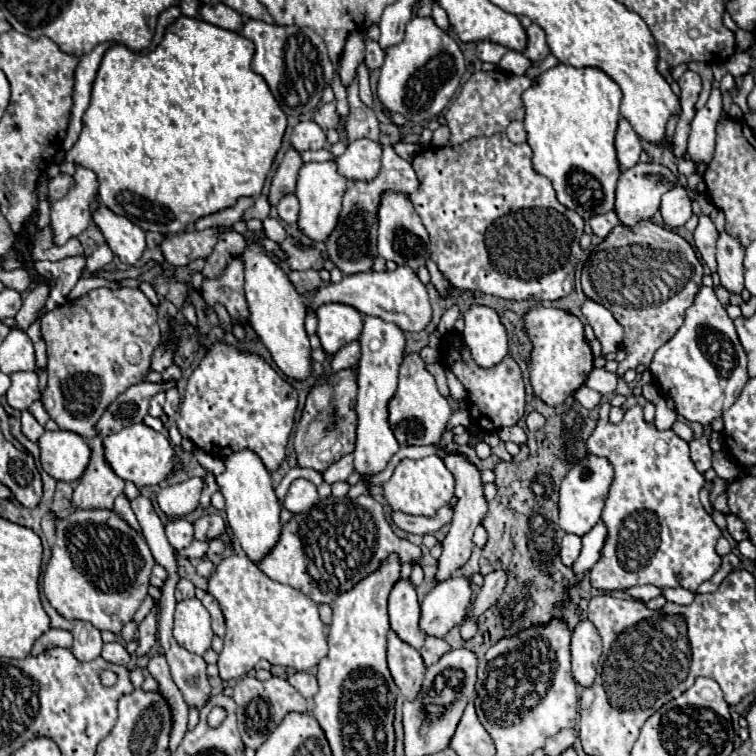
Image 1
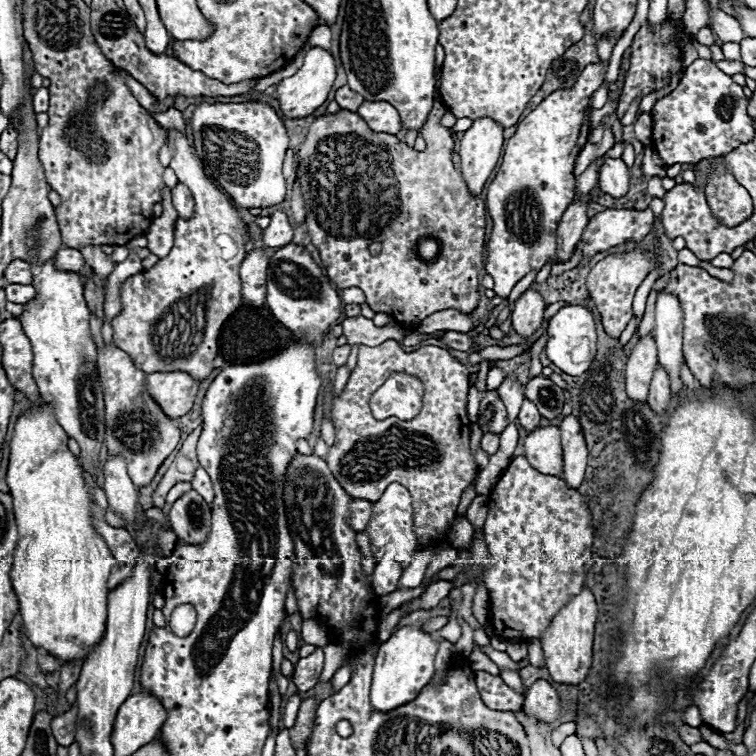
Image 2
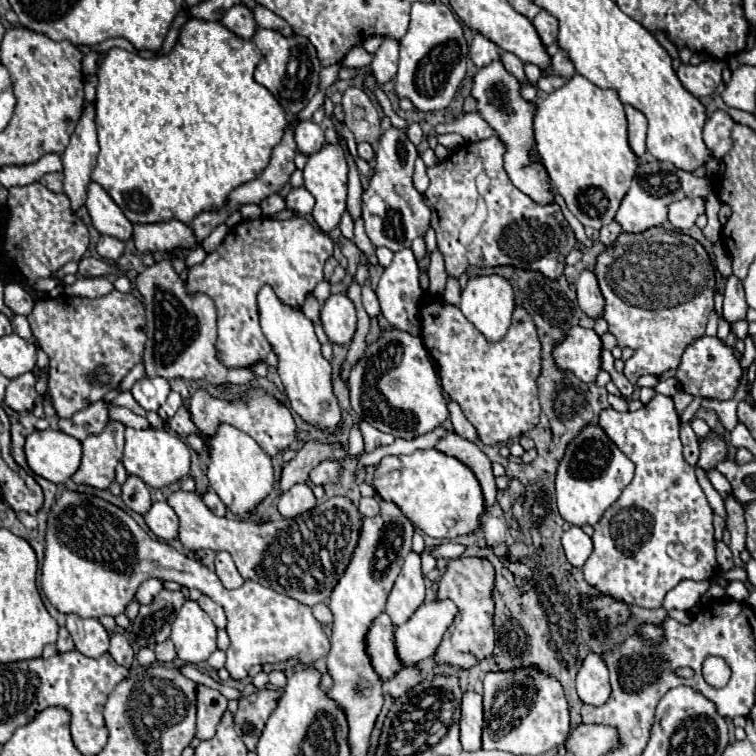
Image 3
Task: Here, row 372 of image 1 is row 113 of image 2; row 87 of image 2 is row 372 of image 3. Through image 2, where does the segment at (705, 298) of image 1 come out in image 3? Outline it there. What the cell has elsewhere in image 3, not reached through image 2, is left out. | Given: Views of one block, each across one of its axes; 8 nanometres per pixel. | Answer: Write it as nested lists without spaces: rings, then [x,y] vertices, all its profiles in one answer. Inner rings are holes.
[[[702,336],[702,340],[696,340],[694,344],[690,344],[690,348],[686,348],[682,364],[676,370],[676,378],[682,384],[684,392],[714,400],[730,400],[738,388],[740,376],[742,370],[732,350],[726,344],[722,344],[718,338],[708,338],[708,336]]]

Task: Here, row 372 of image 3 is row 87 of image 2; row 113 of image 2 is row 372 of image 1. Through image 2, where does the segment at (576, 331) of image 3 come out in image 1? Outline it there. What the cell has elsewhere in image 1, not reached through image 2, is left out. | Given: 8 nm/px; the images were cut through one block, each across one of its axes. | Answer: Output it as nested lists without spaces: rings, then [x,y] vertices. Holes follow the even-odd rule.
[[[534,308],[524,316],[528,336],[534,344],[532,350],[532,366],[530,366],[530,382],[534,392],[548,404],[556,406],[562,404],[570,394],[574,394],[584,382],[586,376],[594,368],[594,356],[590,344],[584,336],[582,322],[556,308]]]

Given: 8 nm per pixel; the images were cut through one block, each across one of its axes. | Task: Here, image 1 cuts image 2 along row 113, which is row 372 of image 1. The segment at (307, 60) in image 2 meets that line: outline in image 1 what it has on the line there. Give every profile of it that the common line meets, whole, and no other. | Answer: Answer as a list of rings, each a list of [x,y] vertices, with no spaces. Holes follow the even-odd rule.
[[[260,244],[246,246],[242,252],[246,264],[246,300],[250,306],[250,326],[272,354],[276,366],[290,380],[306,380],[312,374],[312,348],[304,328],[306,300],[290,284],[288,276],[264,254]]]

